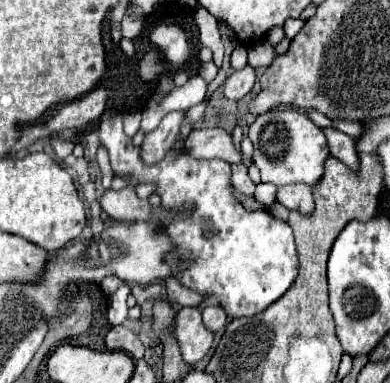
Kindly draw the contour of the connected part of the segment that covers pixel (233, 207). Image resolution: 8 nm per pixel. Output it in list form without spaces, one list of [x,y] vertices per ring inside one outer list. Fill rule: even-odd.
[[[104,112],[100,122],[100,144],[106,146],[110,154],[110,166],[116,176],[126,176],[134,184],[154,184],[160,196],[160,206],[170,212],[170,220],[164,222],[164,230],[168,232],[174,250],[164,256],[164,262],[172,266],[176,280],[192,292],[202,296],[212,296],[218,306],[226,310],[228,316],[254,316],[264,312],[272,302],[276,302],[294,282],[298,274],[298,256],[294,246],[292,228],[274,218],[268,210],[246,210],[242,202],[234,196],[230,182],[230,164],[224,160],[198,160],[188,152],[176,154],[168,150],[168,156],[156,164],[146,164],[142,160],[142,148],[132,144],[132,138],[122,130],[122,116],[116,112]],[[188,260],[186,268],[180,264]]]

